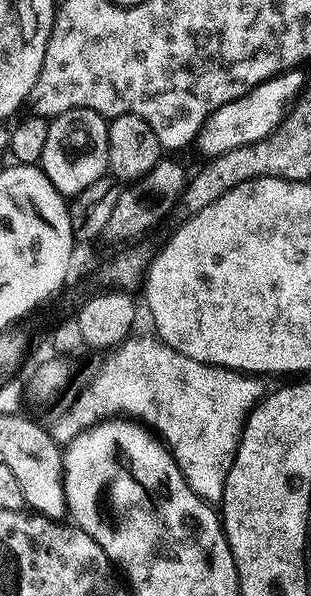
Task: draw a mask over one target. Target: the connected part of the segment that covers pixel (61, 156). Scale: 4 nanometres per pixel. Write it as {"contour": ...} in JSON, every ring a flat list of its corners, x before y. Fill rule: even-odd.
{"contour":[[72,108,63,114,52,117,49,120,49,129,47,130,47,142,43,145,43,154,39,161,39,167,42,172,47,174,47,178,61,195,66,198,78,196,91,182,102,179,106,175,109,167,107,158,107,138,109,137,109,126,106,117,100,116,95,110,86,108]]}

